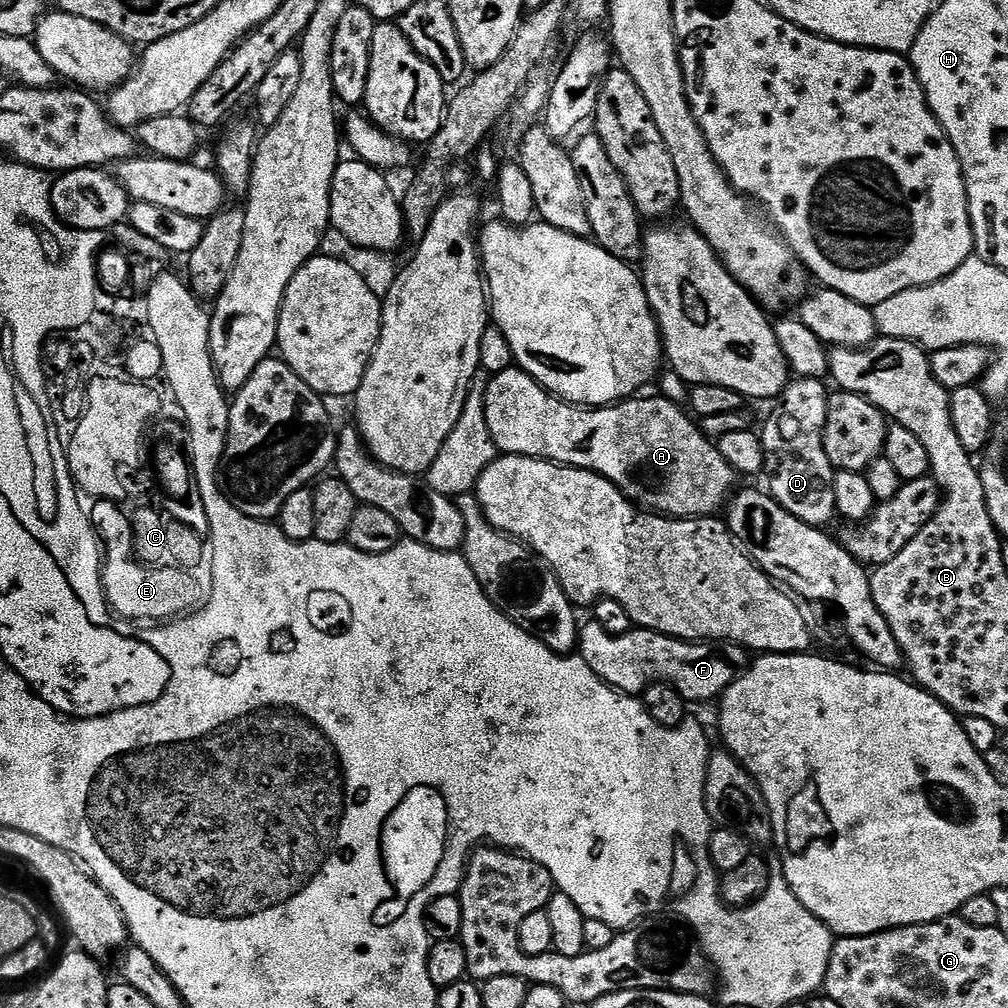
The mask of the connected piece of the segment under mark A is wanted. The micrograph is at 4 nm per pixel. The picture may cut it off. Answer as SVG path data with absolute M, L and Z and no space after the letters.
M513 366L495 373L491 377L488 384L488 389L485 392L485 418L486 425L489 426L489 432L492 435L493 442L496 443L497 449L501 453L512 456L537 456L537 461L540 462L555 462L560 466L567 466L570 468L585 468L591 472L597 472L599 476L604 476L611 484L615 484L629 500L635 502L637 505L643 506L645 509L651 510L653 513L661 516L670 516L673 518L704 518L712 512L720 504L720 499L723 498L724 492L731 493L732 479L734 473L731 466L720 457L720 449L707 436L705 436L699 427L683 411L685 410L681 405L674 404L669 400L663 398L656 398L656 400L640 400L641 398L629 398L620 401L619 404L609 404L602 408L589 408L587 406L577 406L575 404L567 404L565 400L560 400L553 396L539 384L528 372L523 372L519 366Z

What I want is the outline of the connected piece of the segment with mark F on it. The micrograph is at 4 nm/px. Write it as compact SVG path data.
M595 618L580 624L578 655L608 684L625 696L639 697L652 684L668 684L685 702L712 700L723 696L745 667L745 649L739 644L722 640L678 640L651 632L648 628L633 627L631 632L615 636L610 634Z

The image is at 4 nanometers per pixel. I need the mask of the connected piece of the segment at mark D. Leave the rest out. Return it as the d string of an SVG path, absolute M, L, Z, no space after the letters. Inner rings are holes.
M796 378L793 379L793 384L788 384L784 388L784 393L781 394L781 404L773 410L768 416L768 421L764 424L764 432L762 431L762 439L764 442L764 470L763 475L768 476L767 491L770 493L773 500L778 501L788 513L794 518L798 518L804 524L813 526L828 526L831 522L832 516L837 515L836 510L836 489L834 487L834 472L830 458L826 458L826 450L824 449L824 423L826 422L826 410L828 409L828 397L830 395L829 389L824 389L826 386L824 380L815 380L814 378Z

